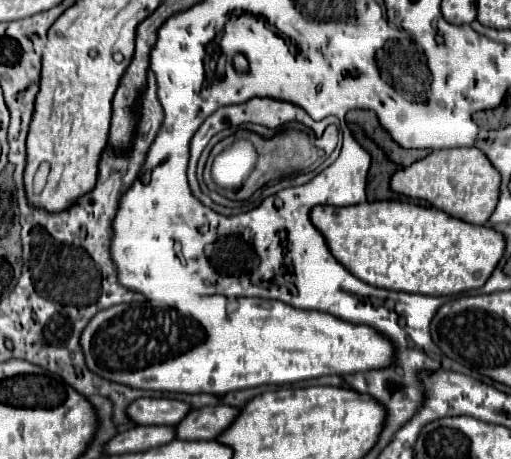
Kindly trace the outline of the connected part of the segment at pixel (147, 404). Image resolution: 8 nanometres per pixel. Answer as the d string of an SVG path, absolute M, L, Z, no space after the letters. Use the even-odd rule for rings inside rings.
M147 397L137 399L127 407L129 417L137 425L177 425L189 415L191 405L177 399Z

